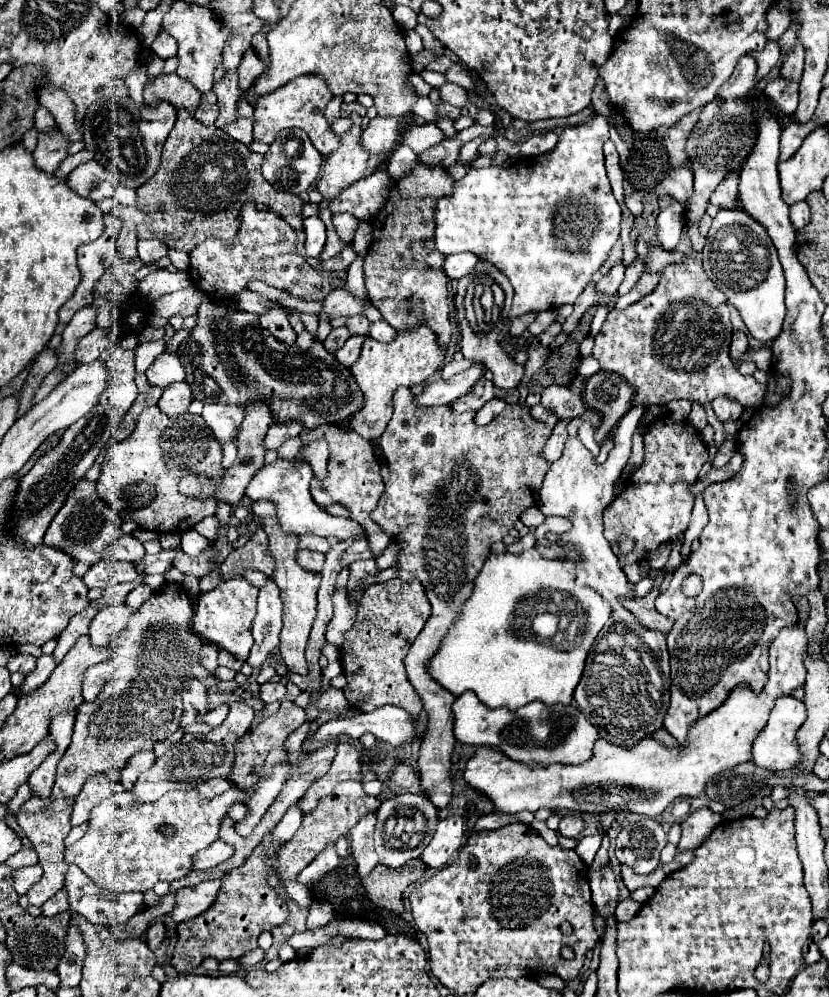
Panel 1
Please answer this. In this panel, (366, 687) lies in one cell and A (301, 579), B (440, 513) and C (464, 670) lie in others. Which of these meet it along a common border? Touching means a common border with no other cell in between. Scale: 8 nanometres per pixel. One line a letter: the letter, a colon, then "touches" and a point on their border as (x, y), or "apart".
A: apart
B: touches (413, 642)
C: apart

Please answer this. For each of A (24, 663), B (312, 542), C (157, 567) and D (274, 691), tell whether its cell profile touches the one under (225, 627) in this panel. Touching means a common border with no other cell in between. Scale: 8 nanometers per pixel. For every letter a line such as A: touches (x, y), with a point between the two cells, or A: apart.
A: apart
B: apart
C: apart
D: apart

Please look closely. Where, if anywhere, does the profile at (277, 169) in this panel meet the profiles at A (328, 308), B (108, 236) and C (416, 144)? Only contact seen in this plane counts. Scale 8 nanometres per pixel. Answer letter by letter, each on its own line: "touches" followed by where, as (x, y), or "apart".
A: apart
B: apart
C: apart

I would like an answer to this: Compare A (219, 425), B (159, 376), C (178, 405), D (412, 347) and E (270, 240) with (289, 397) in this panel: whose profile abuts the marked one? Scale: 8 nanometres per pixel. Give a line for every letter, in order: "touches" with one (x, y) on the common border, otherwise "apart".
A: touches (224, 404)
B: touches (182, 366)
C: touches (190, 388)
D: touches (361, 393)
E: touches (217, 301)

